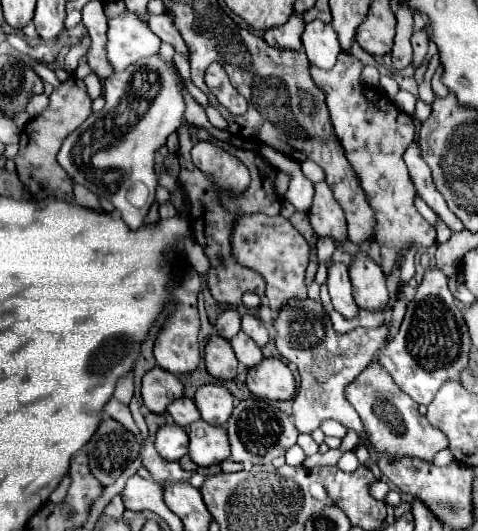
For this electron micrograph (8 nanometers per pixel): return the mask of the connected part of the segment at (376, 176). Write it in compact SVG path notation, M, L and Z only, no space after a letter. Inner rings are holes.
M341 52L331 70L311 66L311 76L325 92L335 134L361 180L369 206L375 210L375 240L381 246L381 268L389 276L411 246L433 246L435 230L413 206L417 192L403 162L403 152L415 140L413 118L409 114L403 118L403 112L379 88L363 86L359 80L361 70L363 64L353 54Z

